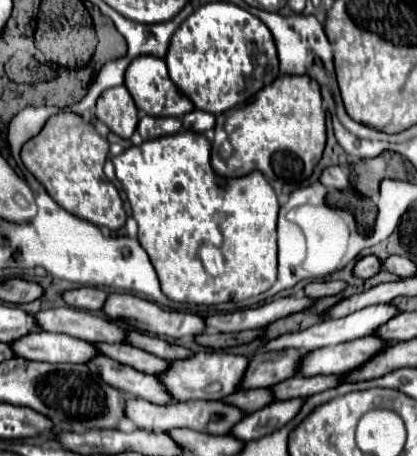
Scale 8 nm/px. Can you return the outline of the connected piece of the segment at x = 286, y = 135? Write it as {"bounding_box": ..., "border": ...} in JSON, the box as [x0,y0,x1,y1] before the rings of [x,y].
{"bounding_box":[212,76,326,184],"border":[[[278,76],[256,92],[248,102],[216,118],[216,138],[212,142],[212,168],[220,176],[242,176],[260,170],[268,180],[282,184],[302,184],[308,180],[322,158],[326,146],[326,112],[322,108],[320,86],[310,76]]]}

